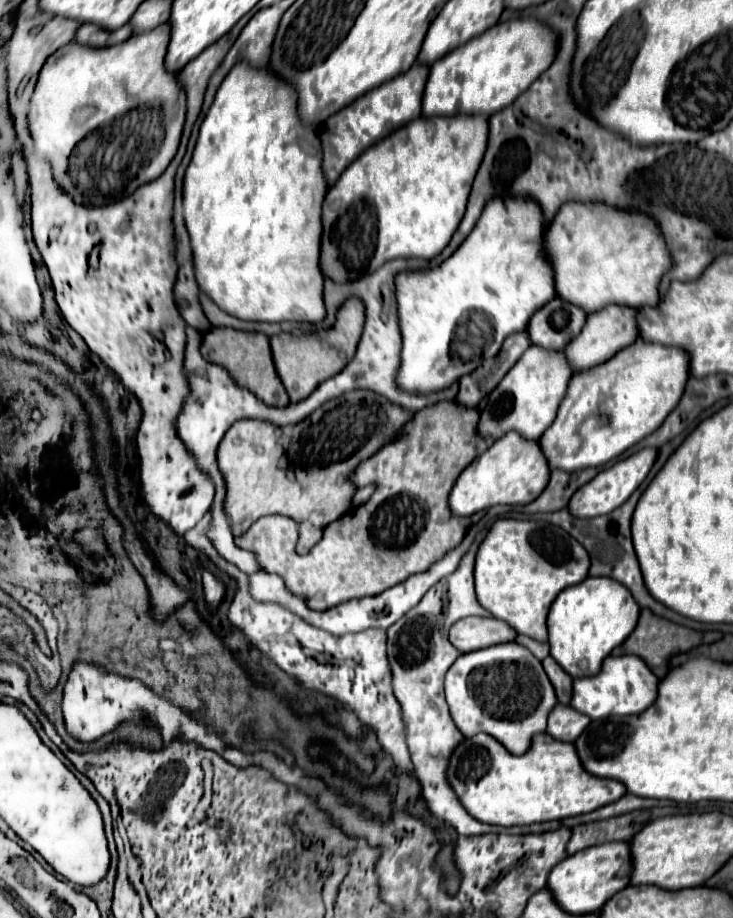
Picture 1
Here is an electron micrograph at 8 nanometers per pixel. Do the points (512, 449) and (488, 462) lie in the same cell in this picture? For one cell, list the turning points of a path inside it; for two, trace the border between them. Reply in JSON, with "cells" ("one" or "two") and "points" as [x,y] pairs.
{"cells":"one","points":[[500,459]]}

